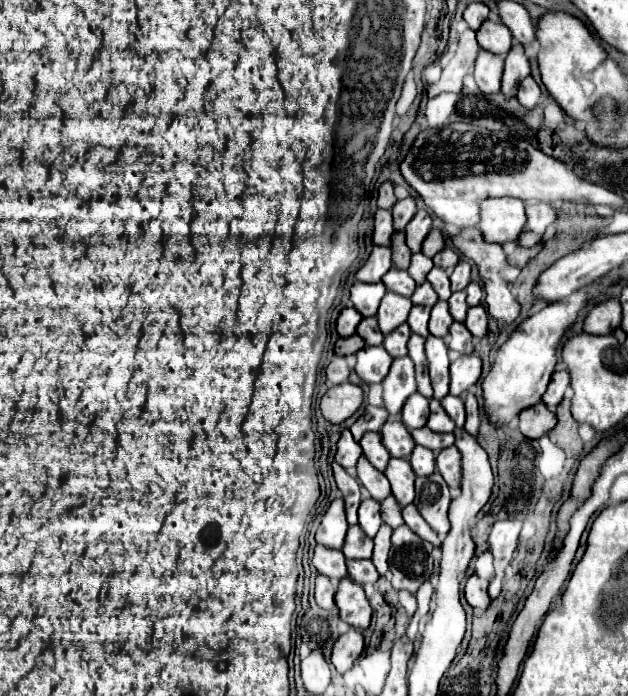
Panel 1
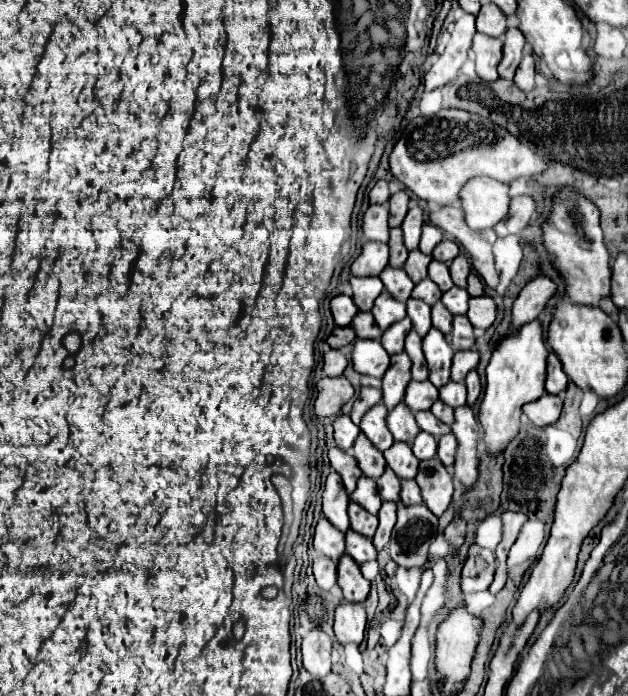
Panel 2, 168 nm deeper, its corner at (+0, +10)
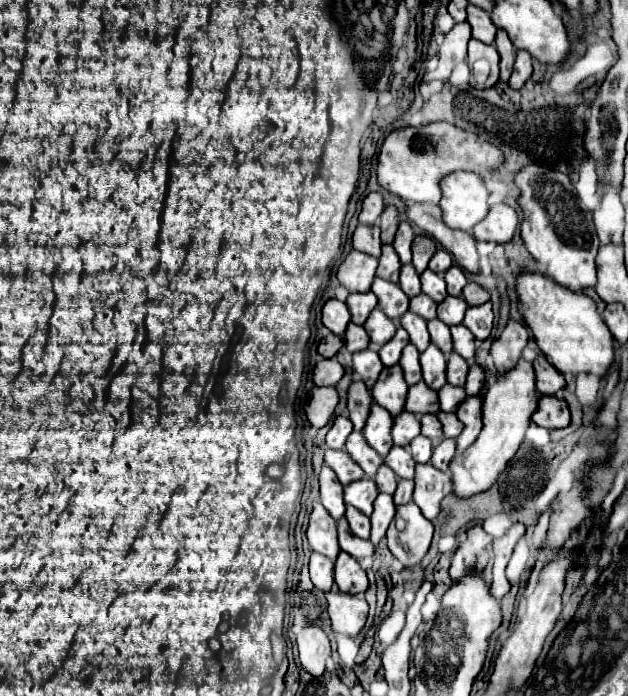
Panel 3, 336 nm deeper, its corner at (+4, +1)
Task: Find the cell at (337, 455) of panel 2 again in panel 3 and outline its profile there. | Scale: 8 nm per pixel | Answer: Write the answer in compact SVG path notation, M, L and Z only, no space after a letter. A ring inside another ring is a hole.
M326 449L324 461L326 461L328 467L332 467L332 471L338 475L338 479L340 479L342 485L366 477L364 471L360 469L360 465L358 465L344 449L340 449L340 451L336 451L336 449Z

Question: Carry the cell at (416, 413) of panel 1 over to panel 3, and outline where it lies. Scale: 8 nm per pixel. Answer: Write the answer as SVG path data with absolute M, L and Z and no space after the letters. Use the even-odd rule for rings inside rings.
M424 381L412 385L412 387L408 389L406 411L412 411L414 415L438 413L438 411L440 411L440 403L438 403L436 391L432 391Z

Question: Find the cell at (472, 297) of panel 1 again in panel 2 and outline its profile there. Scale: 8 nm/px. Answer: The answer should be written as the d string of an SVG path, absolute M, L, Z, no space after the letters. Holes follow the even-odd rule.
M472 272L470 276L468 276L468 294L470 296L484 296L486 294L486 290L484 290L484 284L480 282L480 278L478 278L478 274L476 272Z

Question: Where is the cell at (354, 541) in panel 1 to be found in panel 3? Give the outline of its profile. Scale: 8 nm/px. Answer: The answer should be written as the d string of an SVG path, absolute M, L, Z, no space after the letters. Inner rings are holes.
M346 505L346 519L348 519L350 529L356 537L370 539L370 519L362 511L358 511L352 505Z

